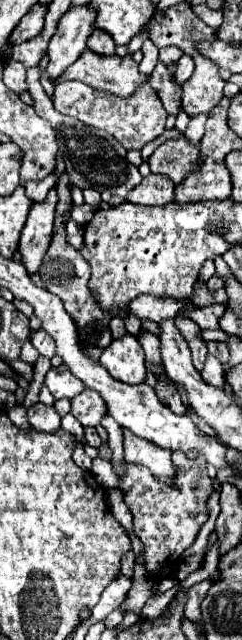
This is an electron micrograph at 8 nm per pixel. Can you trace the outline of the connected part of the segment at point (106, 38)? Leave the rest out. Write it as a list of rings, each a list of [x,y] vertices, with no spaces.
[[[95,29],[93,35],[87,41],[87,47],[99,55],[113,55],[115,53],[115,41],[111,39],[111,35],[107,31]]]

